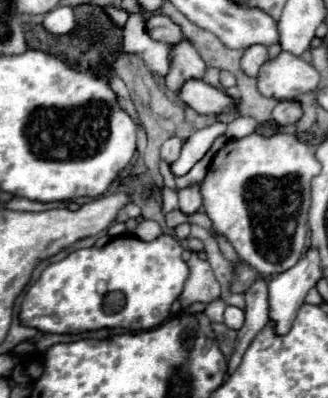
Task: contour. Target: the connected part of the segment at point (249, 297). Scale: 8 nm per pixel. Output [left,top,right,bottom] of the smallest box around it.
[228,278,268,374]

